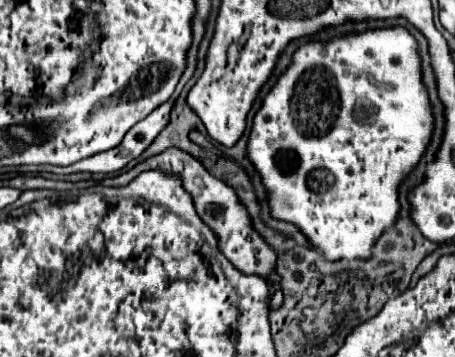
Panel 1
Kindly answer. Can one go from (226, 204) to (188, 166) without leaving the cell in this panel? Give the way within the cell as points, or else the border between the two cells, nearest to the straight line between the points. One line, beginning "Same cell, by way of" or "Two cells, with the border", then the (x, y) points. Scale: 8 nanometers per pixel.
Same cell, by way of (208, 180)

